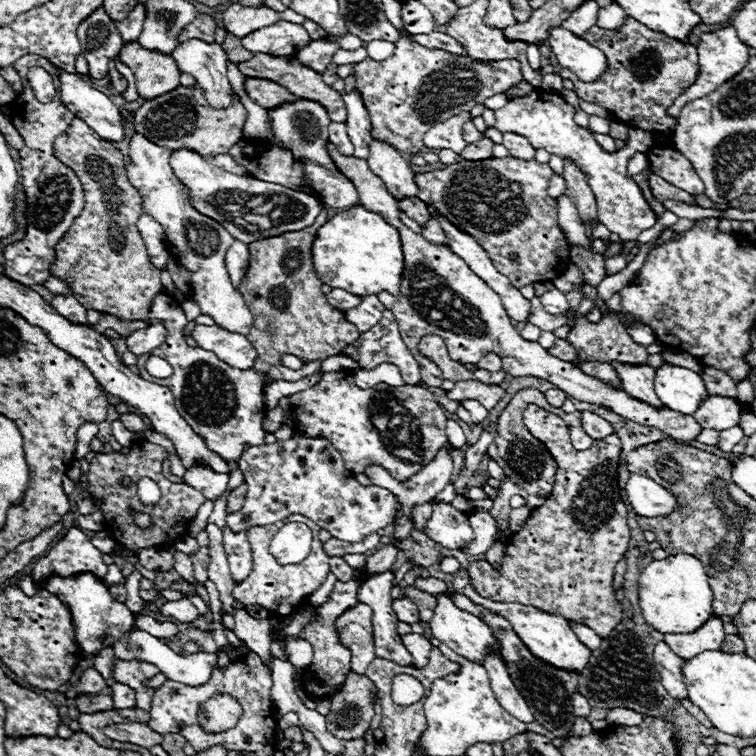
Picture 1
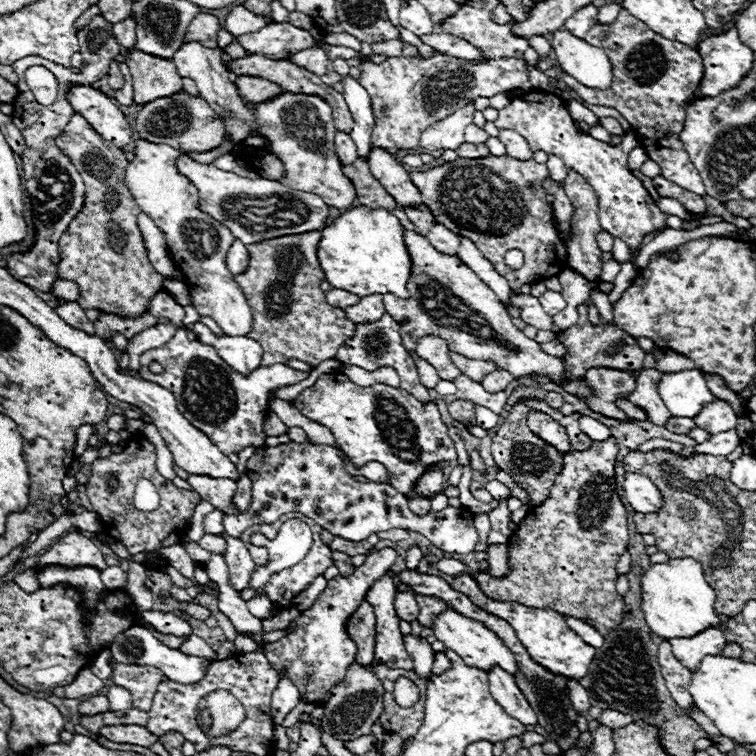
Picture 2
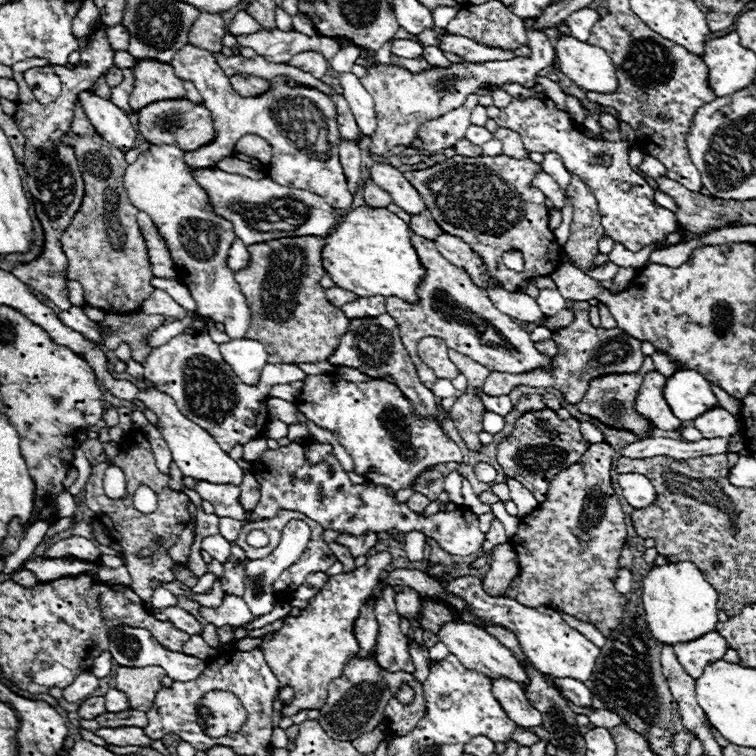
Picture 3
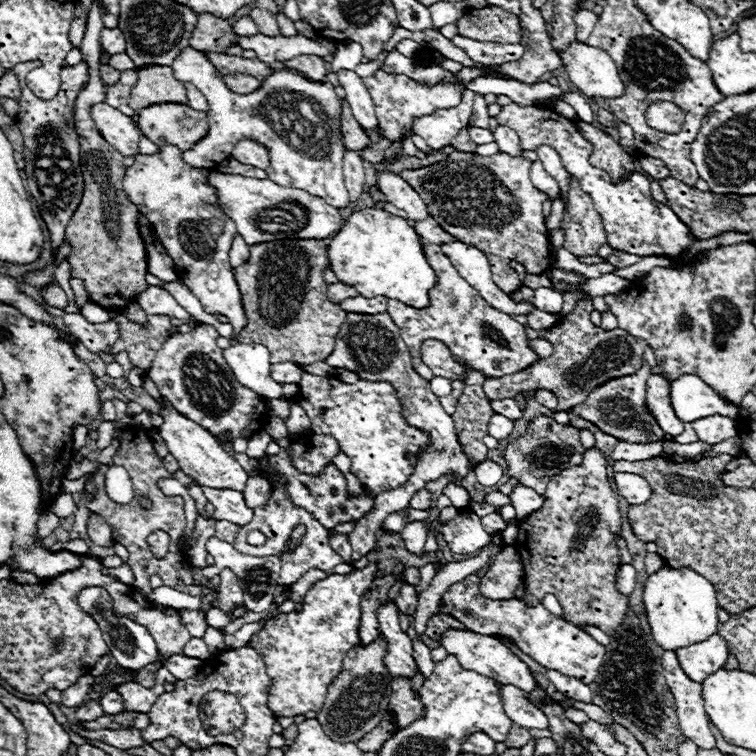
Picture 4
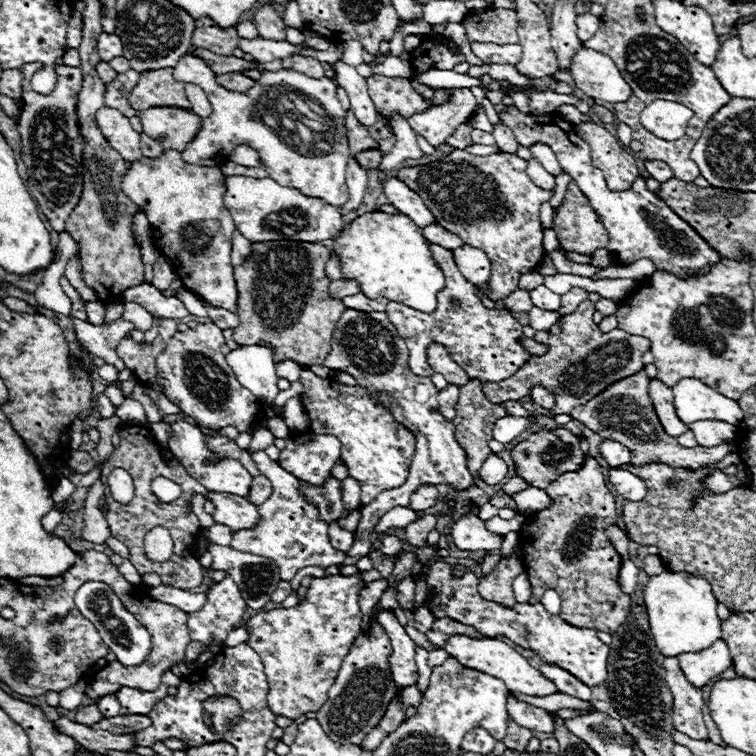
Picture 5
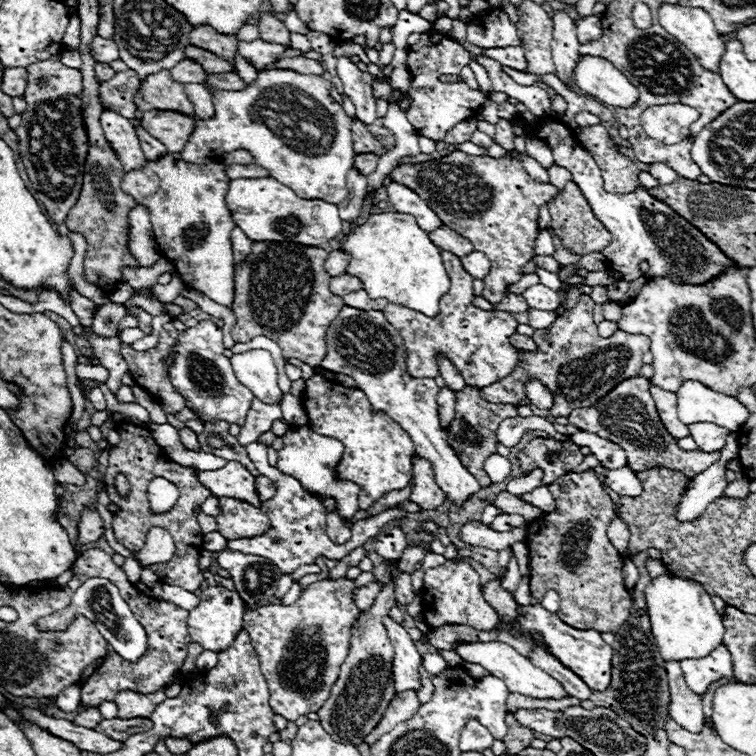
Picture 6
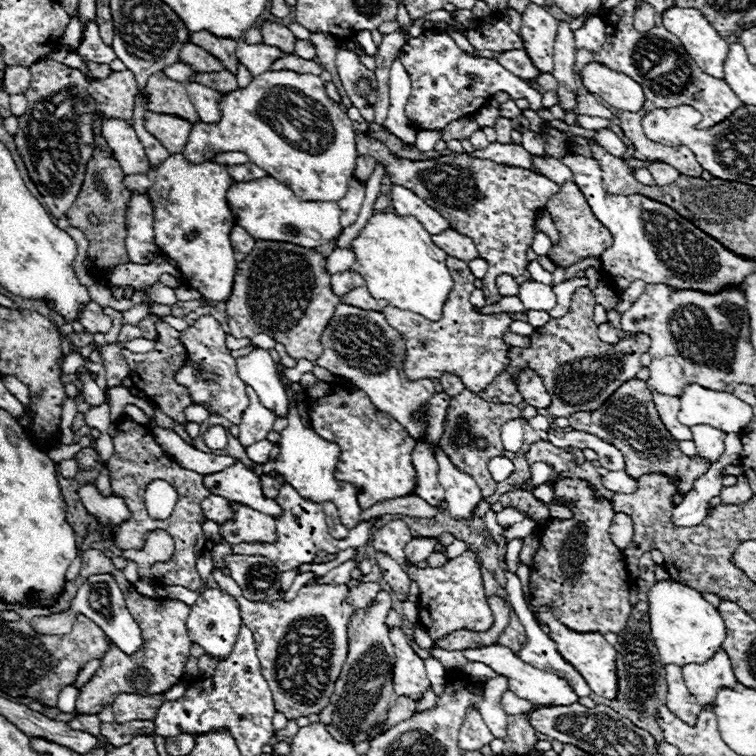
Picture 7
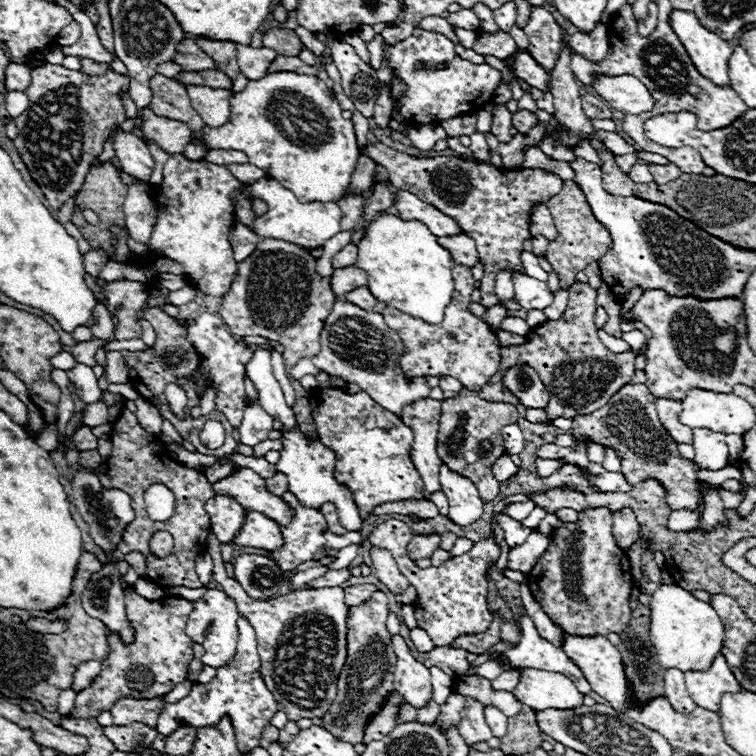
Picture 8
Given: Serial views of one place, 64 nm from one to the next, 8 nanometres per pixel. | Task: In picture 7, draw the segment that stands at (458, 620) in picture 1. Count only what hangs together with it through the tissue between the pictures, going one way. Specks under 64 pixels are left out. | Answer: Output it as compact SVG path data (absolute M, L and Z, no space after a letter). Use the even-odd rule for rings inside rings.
M490 644L490 646L480 646L480 648L468 648L462 650L464 658L468 660L476 660L482 664L488 664L496 674L506 676L508 678L508 690L512 690L514 694L518 694L520 698L526 698L534 704L554 704L554 706L568 706L578 702L578 696L572 692L572 688L566 684L566 680L560 680L558 676L546 672L546 670L538 670L526 662L522 662L510 648L502 646L502 644Z

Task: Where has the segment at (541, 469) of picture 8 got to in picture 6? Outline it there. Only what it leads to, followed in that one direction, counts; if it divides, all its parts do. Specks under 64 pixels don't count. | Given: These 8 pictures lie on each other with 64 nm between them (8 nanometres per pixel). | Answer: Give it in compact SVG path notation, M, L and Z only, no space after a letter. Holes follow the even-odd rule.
M534 470L530 476L522 476L522 478L514 478L506 484L506 490L512 492L512 494L524 494L524 492L530 492L534 488L534 484L541 482L543 472L540 470ZM536 472L536 474L534 474Z

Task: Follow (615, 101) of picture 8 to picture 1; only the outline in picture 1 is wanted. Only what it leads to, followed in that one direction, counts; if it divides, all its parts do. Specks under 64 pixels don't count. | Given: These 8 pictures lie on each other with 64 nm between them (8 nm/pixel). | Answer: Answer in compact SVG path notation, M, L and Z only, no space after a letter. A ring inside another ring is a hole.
M562 26L550 28L546 42L552 48L558 64L572 70L582 82L594 82L606 68L604 52Z

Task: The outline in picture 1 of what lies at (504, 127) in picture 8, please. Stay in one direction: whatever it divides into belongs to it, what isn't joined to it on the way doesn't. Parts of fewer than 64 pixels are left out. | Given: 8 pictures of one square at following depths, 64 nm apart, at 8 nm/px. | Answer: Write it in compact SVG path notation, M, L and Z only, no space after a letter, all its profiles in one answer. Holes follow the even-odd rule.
M504 132L504 146L508 148L512 158L518 160L532 160L536 150L530 146L530 142L524 136L516 136L512 132Z

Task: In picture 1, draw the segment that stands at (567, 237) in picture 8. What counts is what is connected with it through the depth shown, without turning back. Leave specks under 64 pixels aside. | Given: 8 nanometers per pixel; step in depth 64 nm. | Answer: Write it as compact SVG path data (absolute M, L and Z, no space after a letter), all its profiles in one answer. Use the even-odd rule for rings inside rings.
M564 160L564 180L566 180L566 196L574 202L574 206L578 208L580 218L584 220L584 224L588 226L588 234L590 234L590 218L596 218L596 200L594 194L588 186L588 180L584 176L584 172L572 162L572 160ZM572 246L570 248L570 256L572 256L572 262L576 266L580 266L588 286L596 288L600 284L600 280L604 280L604 276L606 276L606 272L604 272L604 258L600 254L592 254L592 252L584 250L584 248Z

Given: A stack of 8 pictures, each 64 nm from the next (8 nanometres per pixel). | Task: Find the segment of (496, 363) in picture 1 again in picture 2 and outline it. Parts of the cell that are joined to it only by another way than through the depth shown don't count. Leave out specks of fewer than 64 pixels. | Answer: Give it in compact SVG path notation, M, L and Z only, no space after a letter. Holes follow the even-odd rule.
M450 354L450 356L452 356L452 362L454 362L468 378L478 380L478 382L482 380L484 374L488 374L488 372L492 372L492 370L498 368L492 360L478 360L478 362L472 362L472 360L468 360L468 358L464 358L464 356L458 356L458 354Z

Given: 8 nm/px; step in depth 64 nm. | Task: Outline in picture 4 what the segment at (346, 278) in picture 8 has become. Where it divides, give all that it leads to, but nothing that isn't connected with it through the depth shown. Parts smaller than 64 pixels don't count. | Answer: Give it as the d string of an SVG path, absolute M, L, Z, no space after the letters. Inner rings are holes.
M336 282L336 284L328 286L328 300L332 300L334 304L340 304L346 298L354 298L356 294L358 292L352 286L344 286L342 282Z

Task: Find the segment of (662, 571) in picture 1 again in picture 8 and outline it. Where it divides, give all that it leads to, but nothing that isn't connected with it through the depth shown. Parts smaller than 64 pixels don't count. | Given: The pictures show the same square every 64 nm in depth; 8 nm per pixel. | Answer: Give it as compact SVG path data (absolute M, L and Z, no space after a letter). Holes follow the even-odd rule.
M660 584L652 594L650 612L650 640L662 668L680 668L682 672L710 668L712 660L720 654L724 626L708 602L694 598L692 592L676 584Z

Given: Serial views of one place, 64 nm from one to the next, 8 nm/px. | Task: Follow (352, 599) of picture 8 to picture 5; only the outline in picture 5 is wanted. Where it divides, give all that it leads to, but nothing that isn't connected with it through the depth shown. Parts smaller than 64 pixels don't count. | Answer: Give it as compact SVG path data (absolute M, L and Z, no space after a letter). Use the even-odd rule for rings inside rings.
M382 578L382 580L374 580L374 582L366 584L364 592L360 592L358 604L360 604L360 610L362 610L362 620L364 620L362 630L364 630L364 632L370 628L374 608L376 608L376 604L380 602L380 598L382 598L382 594L384 594L386 588L388 588L388 580Z

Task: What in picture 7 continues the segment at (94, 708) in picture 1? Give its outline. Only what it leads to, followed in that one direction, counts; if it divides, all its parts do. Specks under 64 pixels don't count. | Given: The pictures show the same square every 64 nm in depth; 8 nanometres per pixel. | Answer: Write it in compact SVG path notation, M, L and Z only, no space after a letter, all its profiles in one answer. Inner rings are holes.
M78 714L74 720L70 720L70 726L92 732L94 736L100 734L100 718L98 718L98 714Z

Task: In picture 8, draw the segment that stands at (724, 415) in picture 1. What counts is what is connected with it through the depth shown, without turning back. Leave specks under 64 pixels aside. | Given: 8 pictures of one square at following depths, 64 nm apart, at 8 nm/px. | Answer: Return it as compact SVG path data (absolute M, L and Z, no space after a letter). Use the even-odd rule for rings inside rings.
M708 428L694 430L694 448L696 448L696 462L704 470L720 470L728 464L728 448L724 442L724 434L712 432Z

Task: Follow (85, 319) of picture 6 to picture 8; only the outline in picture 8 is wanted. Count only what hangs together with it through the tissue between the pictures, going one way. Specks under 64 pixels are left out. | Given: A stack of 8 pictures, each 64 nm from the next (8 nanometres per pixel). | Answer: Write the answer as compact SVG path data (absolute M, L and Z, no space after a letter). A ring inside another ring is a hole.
M96 304L94 310L92 310L92 318L94 318L94 324L90 326L92 334L96 338L104 338L104 340L114 340L114 324L112 324L112 318L106 310L104 304Z

